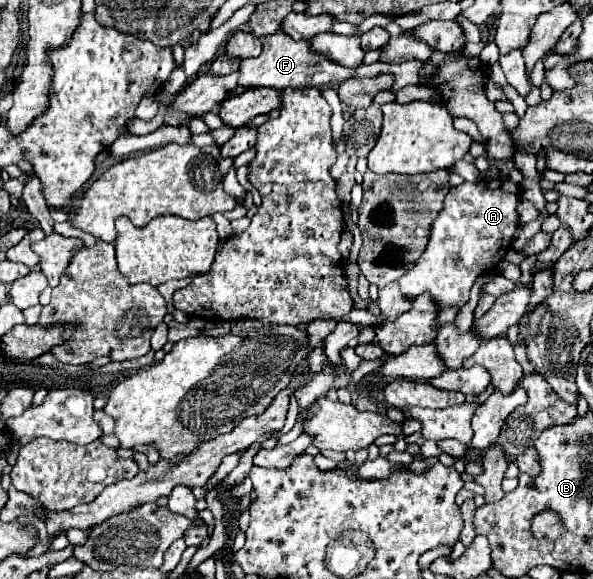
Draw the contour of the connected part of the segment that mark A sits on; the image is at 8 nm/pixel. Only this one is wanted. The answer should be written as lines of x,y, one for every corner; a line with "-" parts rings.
481,178
479,182
463,182
453,186
445,198
445,206
431,226
431,236
425,252
415,266
399,278
399,288
407,298
431,292
433,300
443,306
463,306
469,300
469,290
477,276
497,268
511,248
519,214
517,202
521,188
511,178

